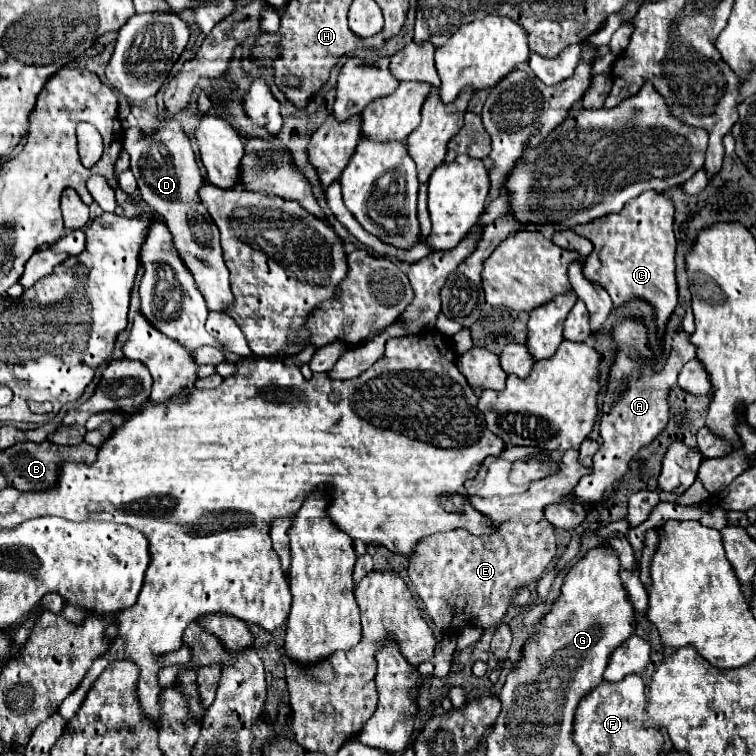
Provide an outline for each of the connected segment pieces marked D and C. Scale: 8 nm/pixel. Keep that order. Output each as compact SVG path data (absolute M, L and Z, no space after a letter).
M165 124L147 138L141 138L137 128L129 128L125 132L125 150L131 156L131 170L137 178L141 198L155 214L165 218L165 224L173 234L175 248L179 250L185 266L195 274L195 282L209 310L223 312L223 308L233 302L233 294L229 290L229 270L223 262L219 230L199 198L199 188L205 184L205 178L199 172L195 154L181 124Z
M643 192L631 200L619 214L607 214L587 224L577 224L573 230L593 242L593 252L585 258L583 274L601 284L615 306L625 304L631 296L649 300L657 310L657 328L663 336L665 322L677 306L675 282L675 250L673 234L675 204L663 192Z

